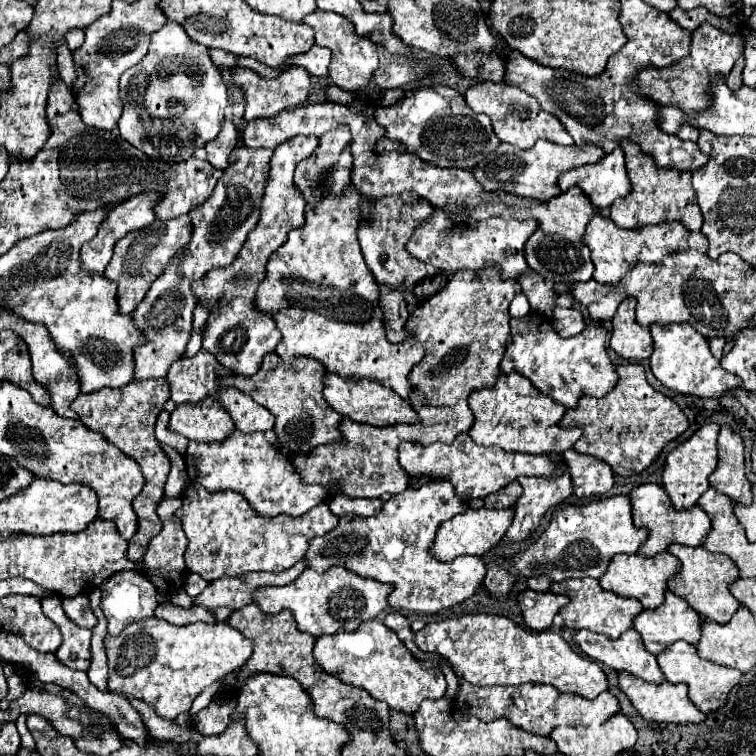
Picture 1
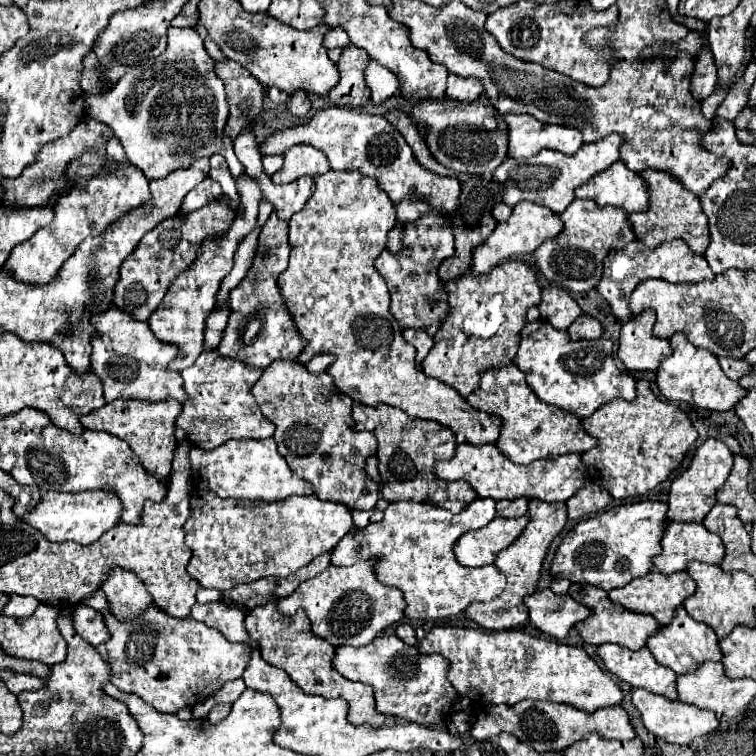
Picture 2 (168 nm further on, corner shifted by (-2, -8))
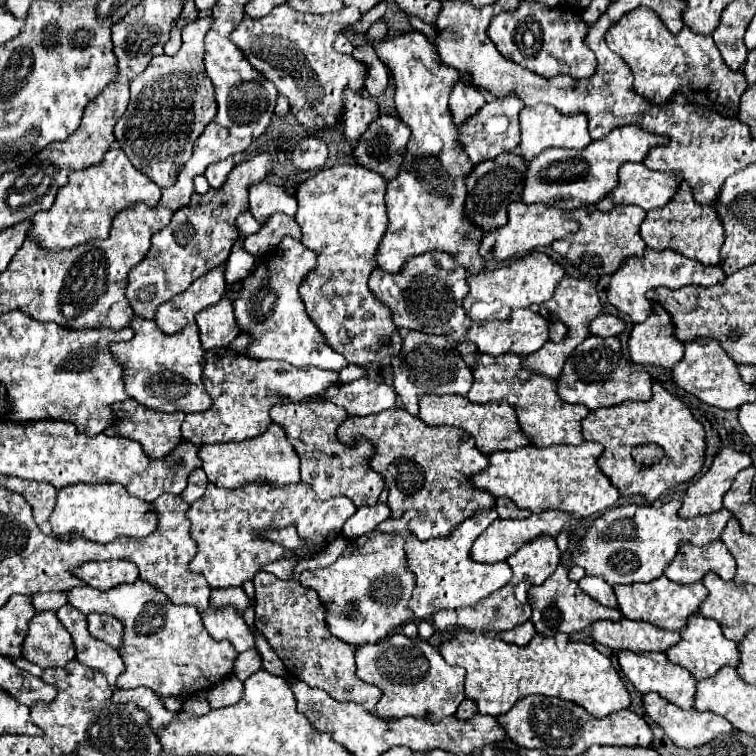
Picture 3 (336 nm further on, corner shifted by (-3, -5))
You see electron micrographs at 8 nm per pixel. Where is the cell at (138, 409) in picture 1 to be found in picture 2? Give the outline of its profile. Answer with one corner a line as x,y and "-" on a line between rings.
117,399
113,403
107,403
105,407
99,407
97,411
91,411
89,415
81,417
81,425
85,429
97,429
97,431
107,431
123,441
133,449
133,453
139,457
141,465
155,475
161,483
169,479
171,473
171,459
173,459
173,449
177,445
177,439
173,435
173,423
177,415
181,413
183,405
177,403
175,399
165,399
157,403
149,403
143,399

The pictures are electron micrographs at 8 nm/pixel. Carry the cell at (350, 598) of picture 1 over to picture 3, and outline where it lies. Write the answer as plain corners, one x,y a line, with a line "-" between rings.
372,530
364,536
350,540
346,546
346,552
342,552
342,556
334,564
330,564
326,568
306,570
298,576
298,580
306,588
312,588
318,592
320,600
328,608
326,622
328,622
328,628
334,636
338,636
340,640
354,644
354,646
374,644
374,642
380,642
382,638
386,638
396,626
412,622
414,614
408,608
408,600
414,592
414,574
410,572
410,568
406,564
406,552
404,552
406,538
408,538
408,534

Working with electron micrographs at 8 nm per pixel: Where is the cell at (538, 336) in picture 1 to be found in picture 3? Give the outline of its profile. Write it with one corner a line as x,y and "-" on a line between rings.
588,338
566,360
562,374
558,376
558,394
566,402
584,404
590,410
608,408
626,400
650,400
654,378
648,370
634,370
634,366
622,356
618,338

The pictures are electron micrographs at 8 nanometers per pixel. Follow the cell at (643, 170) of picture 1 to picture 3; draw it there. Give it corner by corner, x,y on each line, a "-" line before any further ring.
686,182
680,184
676,196
662,208
662,210
650,210
646,220
642,222
640,236
646,242
648,248
654,250
674,250
684,254
686,258
694,258
702,262
704,266
716,266
720,260
720,248
724,240
724,228
722,222
712,206
700,206
694,204
690,186

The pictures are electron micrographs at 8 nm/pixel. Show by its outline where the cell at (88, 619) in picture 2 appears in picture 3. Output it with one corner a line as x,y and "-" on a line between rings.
88,614
88,630
94,638
108,642
114,648
122,646
122,622
106,614

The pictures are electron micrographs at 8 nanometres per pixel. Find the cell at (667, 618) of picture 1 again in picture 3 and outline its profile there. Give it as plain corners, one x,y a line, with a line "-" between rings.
696,614
696,616
690,618
688,626
682,630
682,640
676,646
668,648
666,656
668,656
670,662
674,662
678,666
684,666
686,670
690,670
690,674
696,680
710,678
710,676
714,676
724,666
734,666
736,668
740,664
738,644
732,642
732,640
726,640
722,636
722,630
720,630
718,622
714,622
710,618
704,618
700,614

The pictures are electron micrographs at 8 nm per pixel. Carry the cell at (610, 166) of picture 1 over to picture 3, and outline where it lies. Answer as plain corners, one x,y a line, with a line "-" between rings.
624,164
620,168
620,184
596,204
598,210
610,212
618,204
636,204
644,210
662,208
676,194
680,182
684,180
680,172
658,172
644,164

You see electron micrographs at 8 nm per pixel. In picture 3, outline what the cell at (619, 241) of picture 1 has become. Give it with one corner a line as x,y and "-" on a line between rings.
646,248
644,258
628,258
622,262
618,272
610,280
608,302
616,306
622,314
628,314
632,322
644,322
652,310
654,302
646,298
648,290
656,290
660,286
666,288
682,288
682,286
714,286
726,278
720,266
704,266
698,260
690,260
674,250
650,250

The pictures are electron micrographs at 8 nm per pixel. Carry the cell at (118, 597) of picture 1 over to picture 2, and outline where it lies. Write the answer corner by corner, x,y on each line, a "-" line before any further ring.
115,569
109,575
109,579
101,585
101,589
107,595
111,613
121,621
129,621
141,615
153,603
141,579
135,573
125,569
119,571

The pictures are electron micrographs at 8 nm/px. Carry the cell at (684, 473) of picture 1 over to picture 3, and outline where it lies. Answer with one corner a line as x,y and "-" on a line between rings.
722,448
710,470
686,490
680,516
696,518
702,514
718,512
722,508
724,492
730,490
736,474
748,466
752,466
752,458
748,454
736,452
732,448

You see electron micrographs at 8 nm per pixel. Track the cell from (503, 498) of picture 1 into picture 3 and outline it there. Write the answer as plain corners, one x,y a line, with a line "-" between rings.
498,498
496,500
496,512
498,512
498,518
510,518
510,520
514,520
514,518
528,518
532,512
530,510
520,510
512,500
508,500
508,498

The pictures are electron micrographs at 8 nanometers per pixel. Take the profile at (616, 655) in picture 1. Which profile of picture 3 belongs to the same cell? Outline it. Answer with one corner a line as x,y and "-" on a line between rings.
628,650
618,652
620,668
624,676
634,684
634,688
640,694
656,692
660,698
680,706
680,708
692,708
694,706
694,694
696,694
696,680
690,676
690,672
682,666
674,666
662,652
644,652
644,654
634,654

